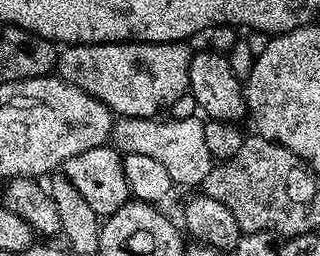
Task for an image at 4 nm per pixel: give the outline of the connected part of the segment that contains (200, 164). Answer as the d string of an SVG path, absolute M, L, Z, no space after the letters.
M162 117L154 118L119 118L111 127L110 145L123 154L153 156L169 168L172 183L198 187L209 176L213 159L209 147L205 145L205 128L200 119L183 118L178 122L171 118L162 122Z

